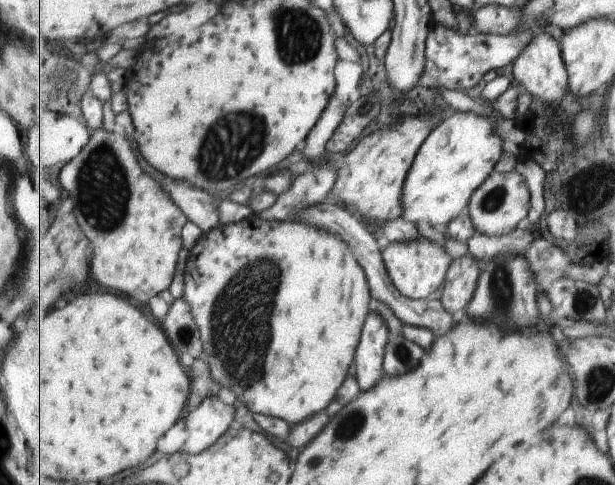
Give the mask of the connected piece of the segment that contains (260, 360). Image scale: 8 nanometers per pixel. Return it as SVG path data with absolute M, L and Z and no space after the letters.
M253 214L241 222L220 224L208 233L202 234L189 250L184 273L184 295L190 304L204 342L206 360L212 370L211 378L218 384L231 389L237 400L244 403L253 413L261 412L261 414L277 416L291 424L297 424L297 422L307 420L311 414L317 414L323 408L327 408L333 402L333 398L337 396L337 390L345 382L349 368L353 364L355 350L361 340L361 330L364 330L363 326L368 320L373 301L366 272L363 272L363 268L355 260L355 254L349 246L347 241L337 238L334 234L329 234L328 230L314 227L307 222L265 220L261 215Z

